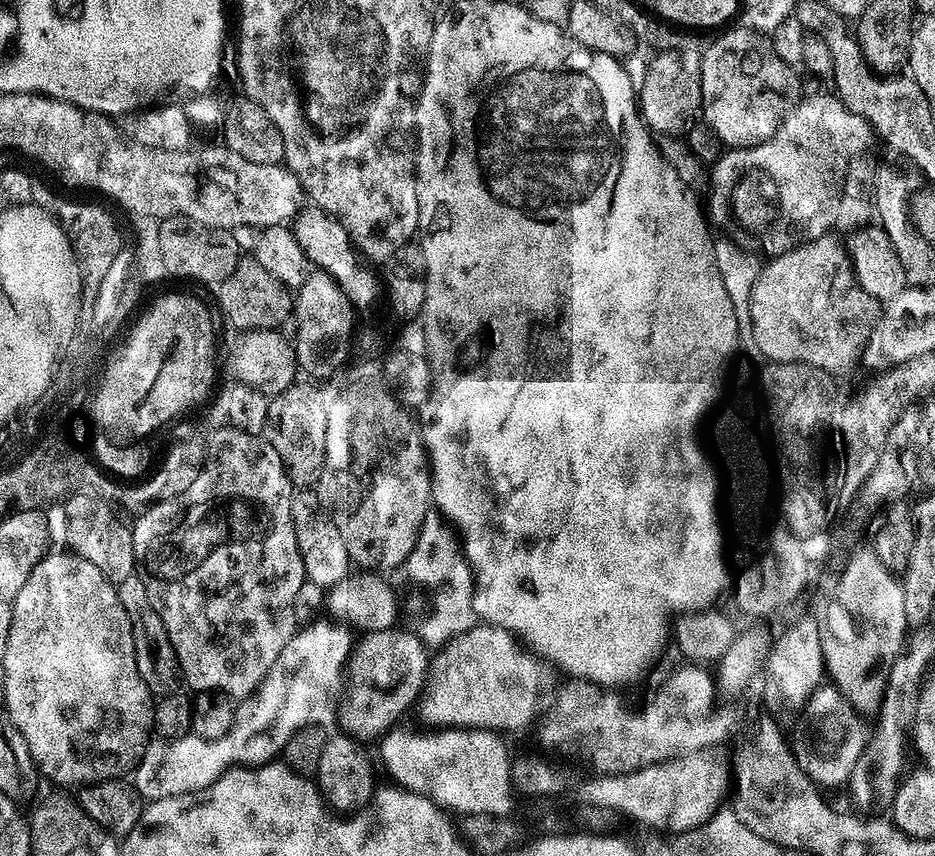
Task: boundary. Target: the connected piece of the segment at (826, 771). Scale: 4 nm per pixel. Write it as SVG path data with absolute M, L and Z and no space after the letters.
M831 682L821 683L813 689L803 704L804 709L792 728L792 736L790 732L793 758L806 779L821 789L847 785L850 772L854 770L854 762L862 758L868 744L870 728L864 725L865 717Z

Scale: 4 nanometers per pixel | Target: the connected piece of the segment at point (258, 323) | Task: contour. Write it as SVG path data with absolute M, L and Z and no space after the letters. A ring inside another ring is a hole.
M242 258L215 289L220 312L241 333L276 330L294 312L294 296L278 278L273 278L254 258Z

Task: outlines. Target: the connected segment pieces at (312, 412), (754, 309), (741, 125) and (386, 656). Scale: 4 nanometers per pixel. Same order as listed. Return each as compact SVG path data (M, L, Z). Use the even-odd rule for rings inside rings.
M297 379L282 394L269 399L262 433L270 446L278 450L284 471L300 490L315 489L320 483L326 458L326 421L330 419L329 401L324 400L323 390L308 380L311 379Z
M835 235L820 236L817 240L812 240L809 244L798 246L794 250L790 250L781 256L773 256L761 267L760 272L756 276L756 281L752 286L752 292L749 295L750 304L750 322L752 323L752 331L750 339L756 343L756 348L761 352L765 361L774 363L804 363L821 368L833 374L839 372L848 372L855 364L861 363L864 347L870 338L870 334L876 325L876 318L880 314L881 305L873 296L866 294L866 290L862 290L859 283L856 281L856 276L852 273L852 267L847 257L846 248L843 243L840 244L835 240Z
M747 26L729 27L721 31L720 36L708 49L700 52L700 112L703 123L720 139L721 145L733 148L749 148L770 138L778 126L790 114L795 104L800 103L800 80L796 77L797 69L782 62L774 54L771 43L761 33L753 32Z
M393 626L377 632L364 632L355 641L350 657L350 681L346 697L338 709L338 724L347 735L356 737L361 742L375 741L384 735L396 720L412 703L421 699L424 685L430 669L430 652L423 640L407 627Z

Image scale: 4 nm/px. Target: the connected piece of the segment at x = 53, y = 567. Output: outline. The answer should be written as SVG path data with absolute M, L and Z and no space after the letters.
M49 551L38 562L38 566L34 566L34 570L30 570L30 578L26 578L26 586L22 586L22 590L18 590L15 600L11 601L12 606L12 625L10 626L10 638L6 642L6 650L2 653L2 662L6 666L6 698L2 701L3 707L6 709L9 718L14 722L14 726L18 726L18 730L26 738L26 746L32 755L32 763L48 780L53 780L56 784L76 784L75 786L83 786L86 784L100 784L104 780L115 780L123 777L135 765L140 758L140 753L144 750L144 745L149 743L152 727L152 710L154 707L154 697L152 691L146 686L146 682L142 682L142 674L138 674L138 662L134 658L134 634L130 626L130 618L126 618L126 610L122 610L122 602L118 602L118 594L116 593L116 585L108 580L102 574L102 570L98 570L98 566L90 566L90 562L86 562L86 558L73 554L71 551L64 552Z

